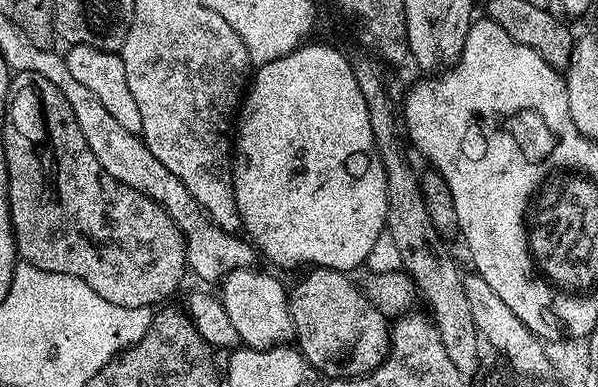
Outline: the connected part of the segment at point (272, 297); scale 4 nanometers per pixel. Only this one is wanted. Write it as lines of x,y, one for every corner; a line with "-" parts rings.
256,269
230,272
219,283
218,289
221,290
219,293
226,308
226,316
230,316
230,324
234,324
234,332
238,332
241,343
250,350
270,350
293,337
292,317
288,311
286,286
284,290
278,279

